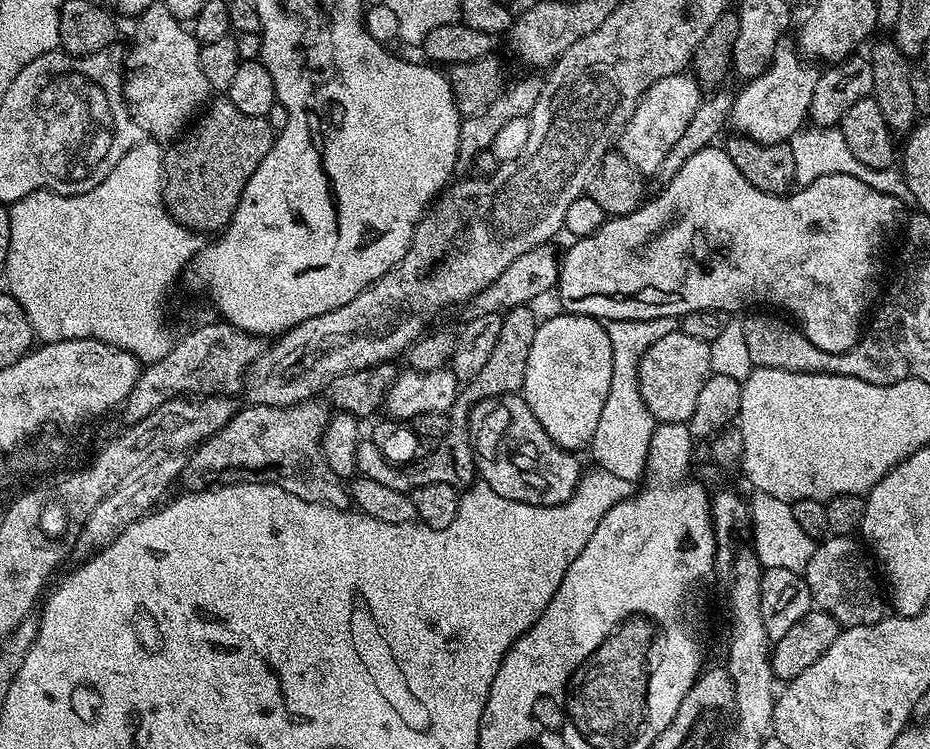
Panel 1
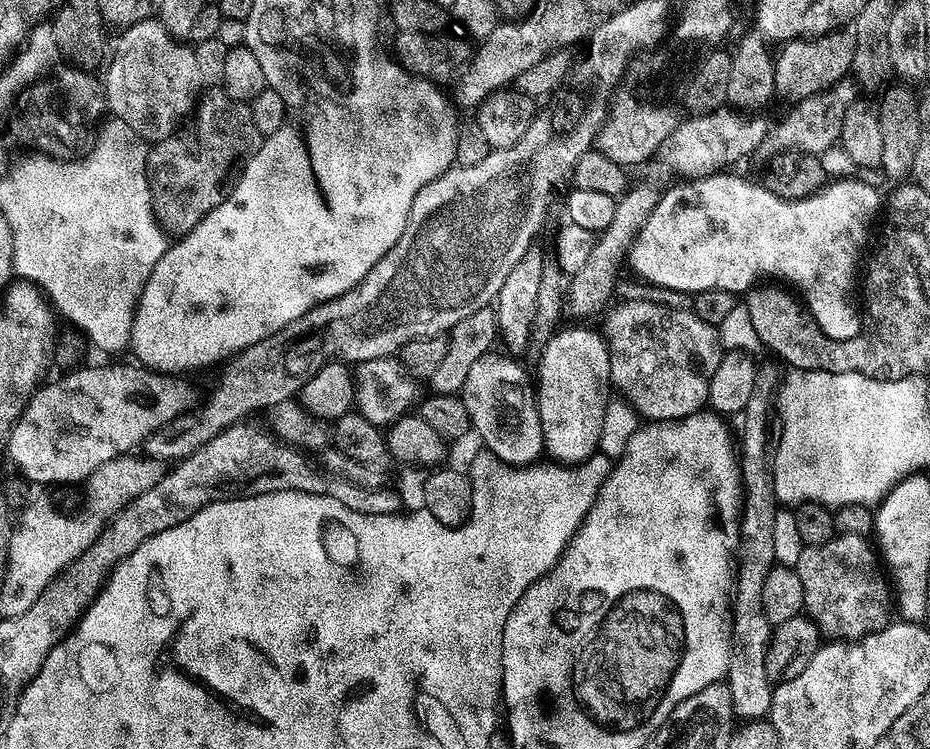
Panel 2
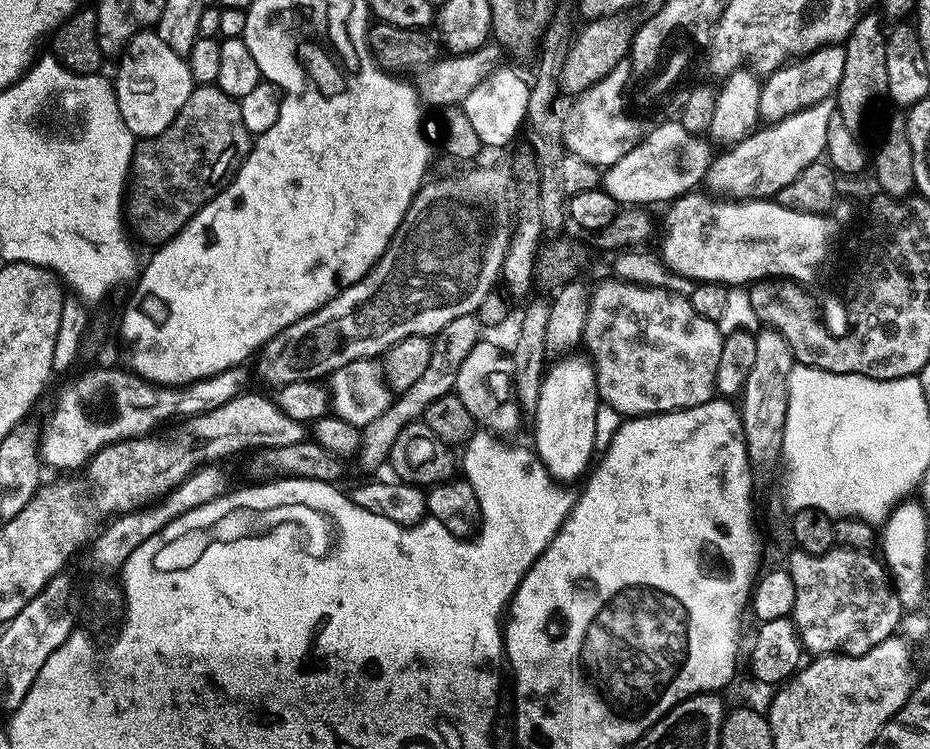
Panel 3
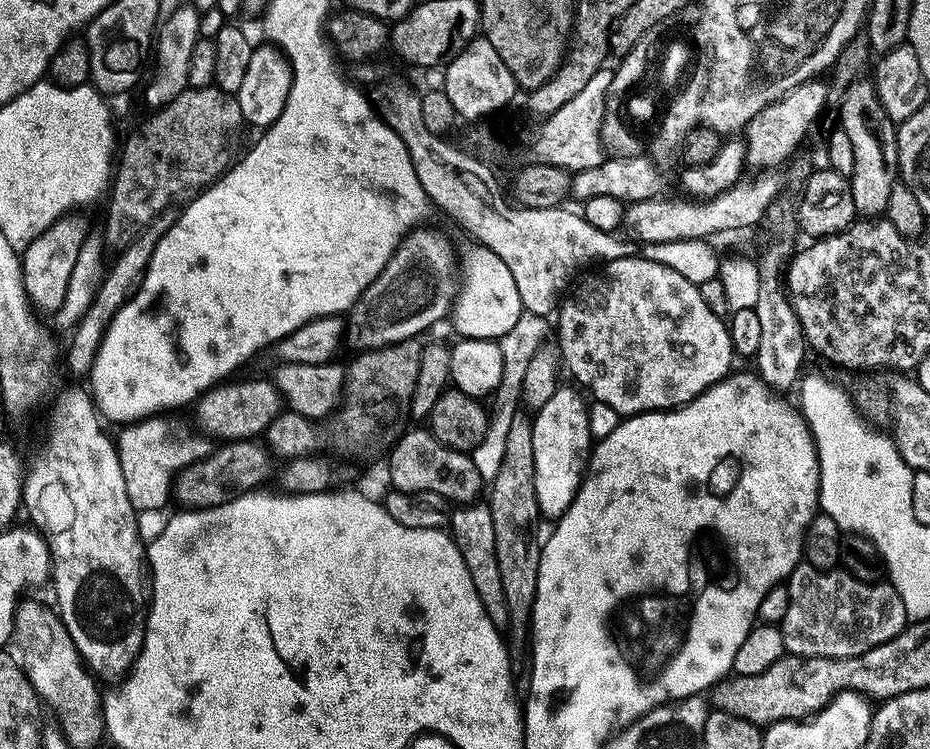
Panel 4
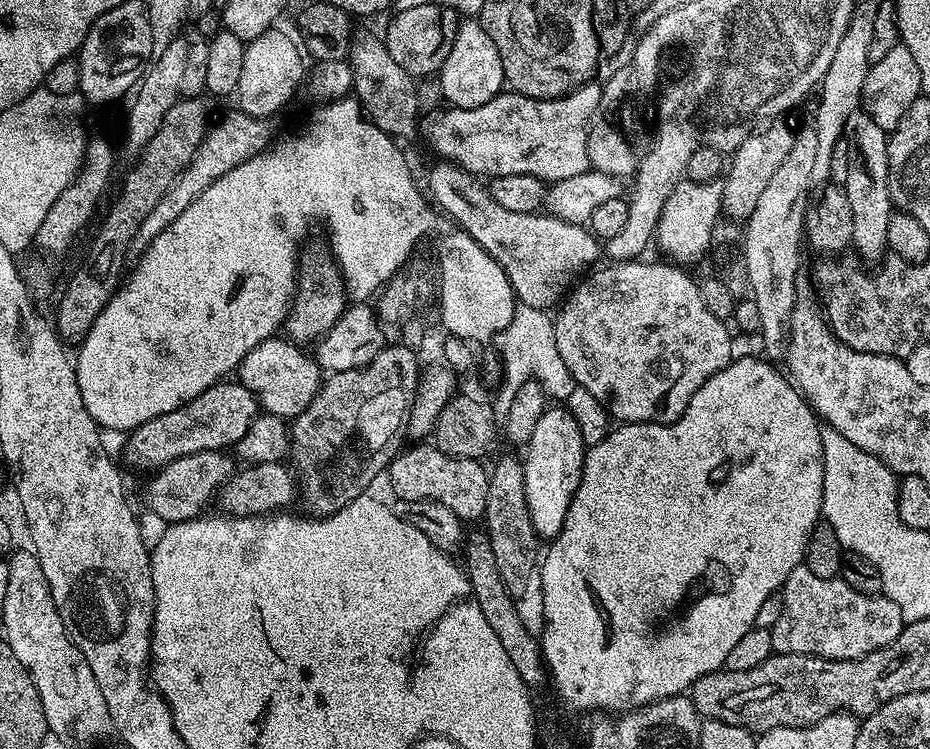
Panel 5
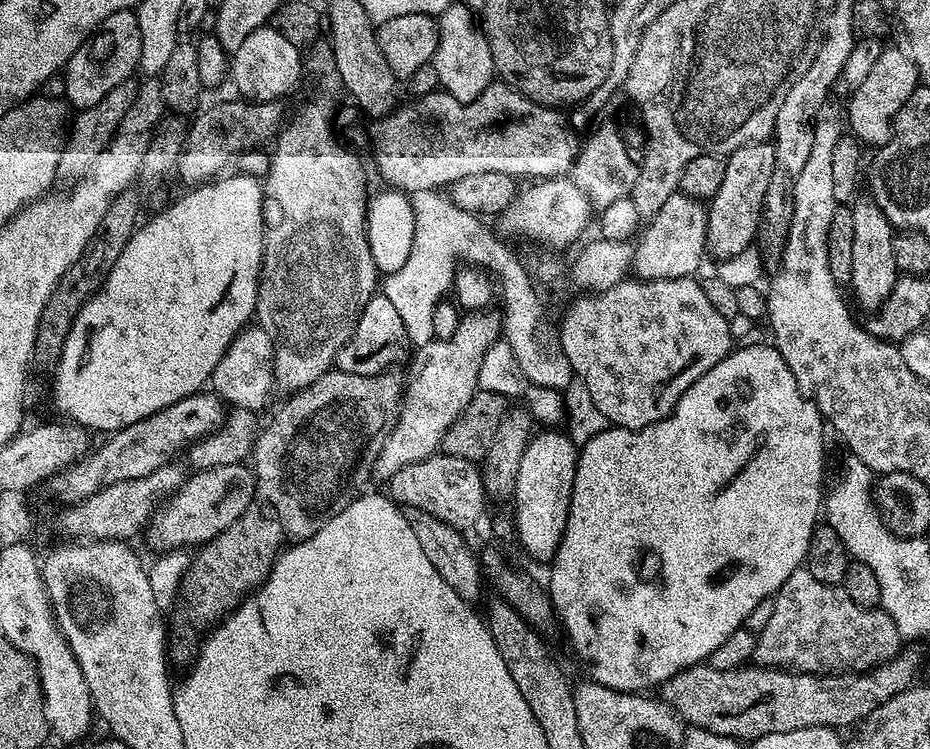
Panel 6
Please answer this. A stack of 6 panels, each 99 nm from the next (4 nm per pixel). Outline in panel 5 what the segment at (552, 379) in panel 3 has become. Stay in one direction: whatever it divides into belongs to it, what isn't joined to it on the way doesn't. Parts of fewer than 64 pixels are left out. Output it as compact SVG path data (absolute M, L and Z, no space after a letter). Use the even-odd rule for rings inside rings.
M545 407L542 418L538 418L538 426L530 429L526 451L528 453L523 454L522 461L525 468L526 501L529 502L530 518L540 538L546 536L554 538L562 530L566 522L566 510L578 490L586 451L578 424L567 407Z

